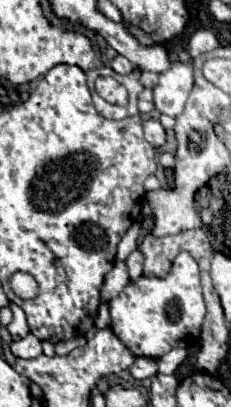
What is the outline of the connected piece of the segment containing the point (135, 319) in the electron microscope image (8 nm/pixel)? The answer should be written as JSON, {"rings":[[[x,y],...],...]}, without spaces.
{"rings":[[[181,252],[175,258],[169,274],[165,278],[141,276],[137,282],[127,284],[117,298],[109,300],[109,306],[111,306],[111,330],[131,352],[135,352],[135,356],[145,356],[145,358],[157,360],[163,354],[167,354],[171,348],[193,344],[199,338],[201,322],[205,318],[205,302],[203,302],[203,294],[201,294],[199,268],[197,268],[195,258],[189,252]]]}

